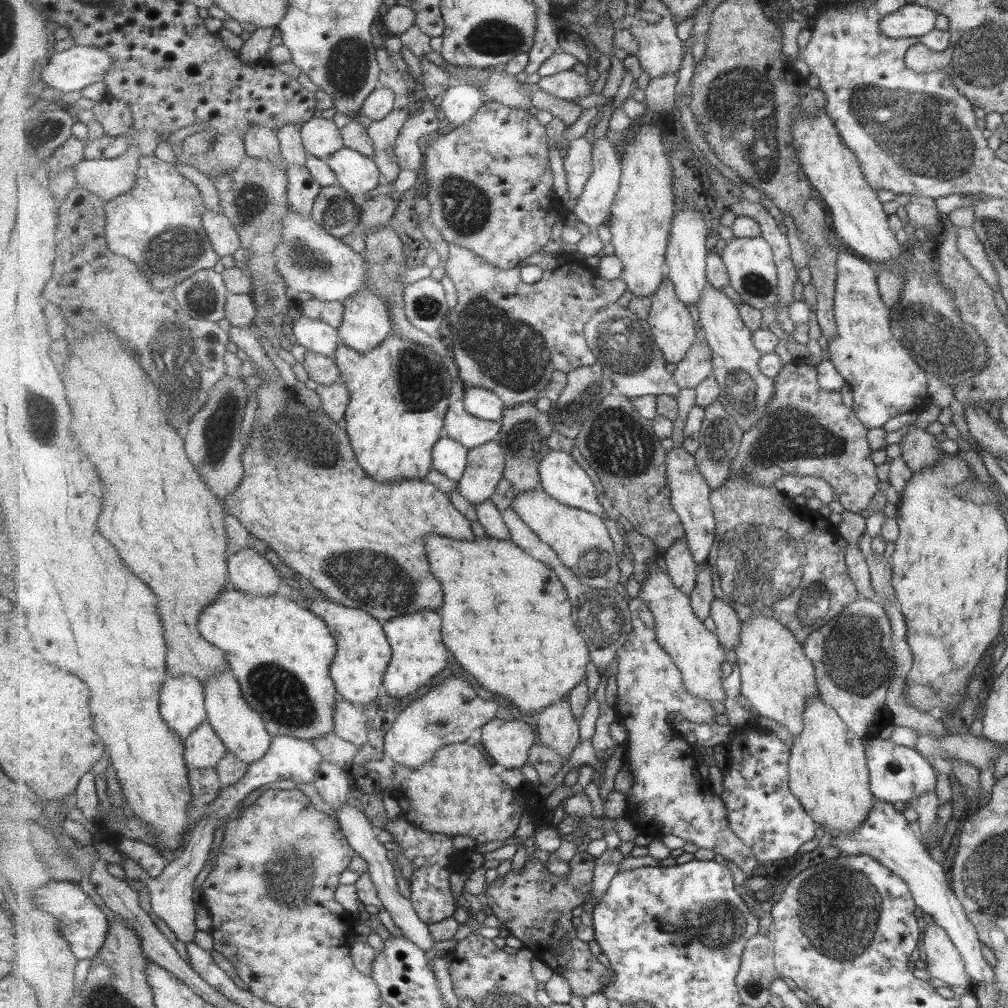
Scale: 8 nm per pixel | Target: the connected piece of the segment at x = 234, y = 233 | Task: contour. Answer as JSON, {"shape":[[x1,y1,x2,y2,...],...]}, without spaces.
{"shape":[[209,210,202,214,202,223,219,256,229,256,243,249,238,230,223,211]]}

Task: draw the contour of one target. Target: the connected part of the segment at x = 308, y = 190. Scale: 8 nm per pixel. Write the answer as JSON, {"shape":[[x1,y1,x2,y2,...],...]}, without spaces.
{"shape":[[288,165,286,170,289,175,287,192,290,208,297,214,312,216,322,186,315,181,306,165]]}

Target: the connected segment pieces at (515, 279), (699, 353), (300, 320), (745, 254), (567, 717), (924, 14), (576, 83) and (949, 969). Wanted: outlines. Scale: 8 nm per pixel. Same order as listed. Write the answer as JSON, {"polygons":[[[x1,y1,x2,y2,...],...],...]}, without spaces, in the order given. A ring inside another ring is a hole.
{"polygons":[[[443,247,449,248,450,254,450,259,445,262,445,274,454,283,458,296,457,305,448,313,449,326,455,332,450,332,448,339,457,342,454,360,464,385,492,391,503,400,506,409,511,409,537,399,537,394,550,386,555,371,569,374,598,362,598,356,587,342,586,326,595,314,615,304,621,294,628,290,628,284,622,278,607,280,597,273,596,268,589,267,584,259,565,252,539,252,514,269,505,270,463,247],[528,264,539,266,543,274,540,281,532,285,521,280,521,270]],[[697,339,687,356,673,372,681,389,697,389,704,380,713,376,712,350,705,340]],[[294,315,293,325,295,340,299,345,336,360,336,352,341,344,338,329,322,320,304,315]],[[763,236,734,238,727,244,721,256,730,276,730,286,740,295,743,303,759,310,779,304,778,266,773,248]],[[568,698,563,702,558,702,545,710,542,710,536,716,537,727,539,731,540,742,549,748,552,748,559,757,562,758,562,762,567,762,573,754,573,750,579,746,581,742,580,728,577,717,573,714,571,703]],[[906,3,880,20,880,30,891,38,922,38,933,30,936,12,926,6]],[[571,70,559,71,547,78,541,78,538,85,549,94,567,101,589,96,593,85,589,80,582,78]],[[925,925,922,938,923,952,926,961,924,972,928,978,937,978,948,986,965,986,969,976,963,970,962,955,957,954,956,946,951,944,950,938,941,926]]]}

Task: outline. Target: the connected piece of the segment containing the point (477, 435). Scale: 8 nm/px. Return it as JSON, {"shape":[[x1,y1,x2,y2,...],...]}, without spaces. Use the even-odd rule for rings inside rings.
{"shape":[[460,399,448,409,444,431,445,436,473,449,499,439,502,420,490,421,473,416,465,410,464,399]]}

